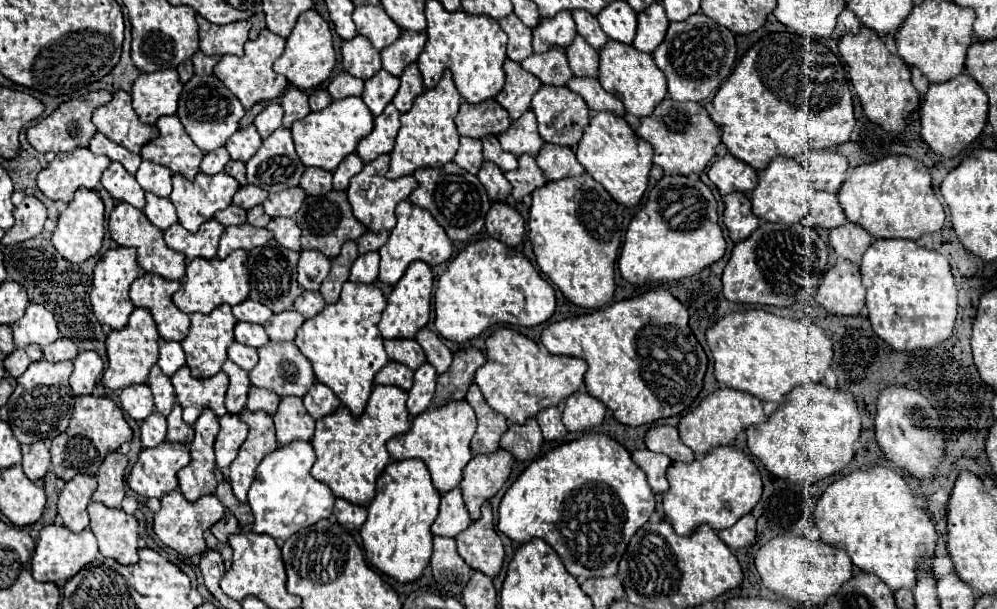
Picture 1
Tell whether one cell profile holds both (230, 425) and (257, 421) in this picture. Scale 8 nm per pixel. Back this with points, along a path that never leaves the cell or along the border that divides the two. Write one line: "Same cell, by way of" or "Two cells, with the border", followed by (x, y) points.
Two cells, with the border (226, 474), (233, 460), (237, 457), (243, 442), (247, 439), (248, 434), (248, 426), (237, 415)

